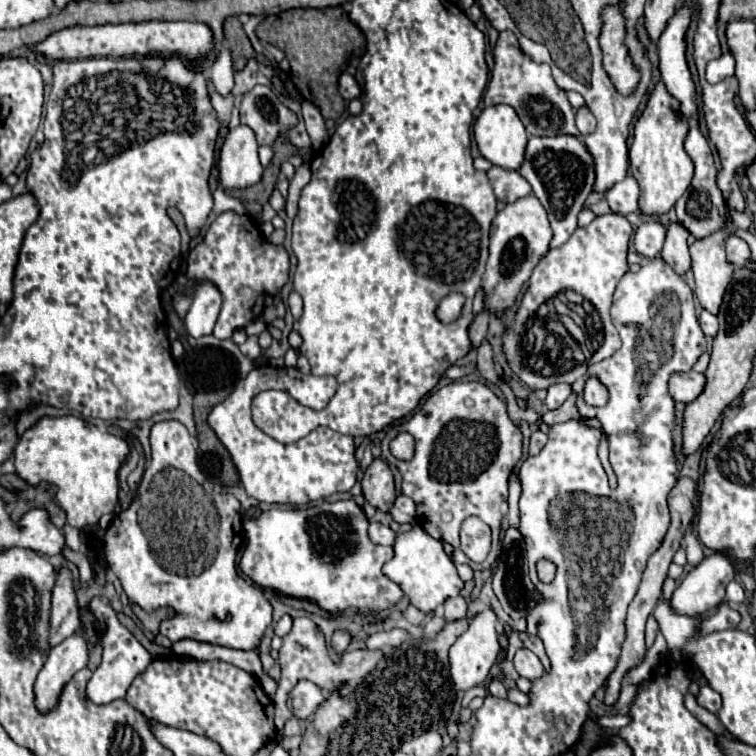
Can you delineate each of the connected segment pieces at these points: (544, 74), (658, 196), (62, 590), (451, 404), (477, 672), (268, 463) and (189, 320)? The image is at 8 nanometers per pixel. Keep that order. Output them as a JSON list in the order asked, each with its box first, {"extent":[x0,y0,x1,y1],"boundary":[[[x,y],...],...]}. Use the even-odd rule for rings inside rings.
[{"extent":[483,30,581,136],"boundary":[[[511,30],[499,32],[499,38],[491,54],[495,64],[487,90],[483,94],[485,106],[493,106],[493,104],[511,106],[523,120],[527,134],[533,136],[559,136],[559,134],[581,136],[575,126],[575,110],[569,104],[567,94],[555,84],[551,76],[551,68],[547,64],[537,64],[527,54],[523,54],[517,36]]]},{"extent":[629,82,693,216],"boundary":[[[659,82],[647,102],[643,116],[635,124],[633,144],[629,148],[629,164],[631,174],[639,182],[641,198],[639,210],[645,216],[667,214],[675,202],[685,194],[693,180],[693,162],[683,148],[683,140],[687,134],[687,120],[673,108],[673,98]]]},{"extent":[49,566,81,646],"boundary":[[[67,566],[57,570],[53,598],[51,598],[51,636],[49,644],[55,646],[71,636],[81,626],[79,620],[79,604],[73,574]]]},{"extent":[381,380,523,570],"boundary":[[[457,380],[457,382],[443,386],[441,390],[433,392],[425,400],[425,404],[407,422],[391,426],[385,440],[381,442],[381,450],[383,450],[383,458],[389,464],[395,464],[401,472],[403,494],[413,498],[415,506],[417,506],[417,514],[421,514],[425,522],[429,522],[437,528],[437,536],[441,542],[449,542],[453,546],[459,546],[459,528],[467,516],[479,516],[485,524],[489,524],[489,528],[493,530],[493,546],[491,546],[491,552],[483,564],[473,564],[459,548],[455,550],[457,562],[469,564],[473,570],[485,570],[485,568],[491,568],[495,564],[495,560],[501,552],[499,534],[501,534],[501,520],[507,514],[507,480],[509,480],[509,474],[513,472],[515,464],[521,460],[521,452],[523,452],[521,444],[523,444],[521,430],[509,420],[507,410],[505,410],[505,402],[501,402],[481,382],[459,382]],[[395,432],[409,432],[415,438],[413,460],[403,462],[403,460],[397,460],[389,452],[389,442],[393,440]]]},{"extent":[449,606,501,690],"boundary":[[[487,606],[481,610],[471,622],[469,628],[457,638],[457,642],[449,650],[449,664],[451,664],[451,678],[457,690],[469,690],[473,686],[483,684],[483,680],[489,676],[491,666],[497,660],[497,654],[501,650],[497,640],[497,612],[493,606]]]},{"extent":[209,364,359,506],"boundary":[[[263,364],[257,366],[245,380],[239,380],[231,396],[211,410],[209,426],[229,450],[247,494],[269,504],[301,506],[319,498],[329,498],[333,492],[349,492],[357,482],[355,476],[359,468],[355,460],[353,438],[339,434],[327,426],[319,426],[295,444],[279,444],[277,440],[271,440],[251,420],[253,396],[269,388],[285,390],[295,400],[299,400],[299,404],[305,404],[313,410],[323,410],[333,398],[337,382],[331,376],[305,376],[297,368],[273,368],[269,364]]]},{"extent":[185,282,221,338],"boundary":[[[205,282],[199,284],[195,290],[195,300],[191,304],[191,310],[185,316],[185,330],[191,338],[201,338],[213,334],[213,326],[217,322],[221,310],[221,294],[219,290]]]}]

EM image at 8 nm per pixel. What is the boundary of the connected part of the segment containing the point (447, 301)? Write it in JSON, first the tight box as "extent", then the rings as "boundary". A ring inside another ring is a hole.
{"extent":[437,294,465,322],"boundary":[[[451,294],[451,296],[443,298],[443,302],[439,304],[439,310],[437,310],[437,316],[443,322],[453,322],[461,312],[463,302],[465,302],[465,298],[461,294]]]}

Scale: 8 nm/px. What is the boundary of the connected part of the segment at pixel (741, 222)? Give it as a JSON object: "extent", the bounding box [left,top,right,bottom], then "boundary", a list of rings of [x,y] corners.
{"extent":[689,210,752,314],"boundary":[[[729,210],[729,226],[723,230],[723,232],[717,232],[717,234],[711,234],[707,238],[701,238],[701,240],[695,240],[695,244],[689,246],[689,252],[691,252],[691,260],[693,260],[693,274],[695,274],[695,296],[699,298],[701,306],[705,310],[709,310],[711,314],[717,314],[719,312],[719,306],[721,306],[721,300],[723,300],[723,294],[725,294],[725,288],[731,280],[731,274],[733,274],[733,266],[725,260],[725,240],[733,234],[735,228],[741,226],[742,229],[749,229],[752,224],[751,214],[747,212],[735,212],[735,210]]]}

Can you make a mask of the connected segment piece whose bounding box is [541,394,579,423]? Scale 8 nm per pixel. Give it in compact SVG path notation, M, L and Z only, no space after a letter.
M571 394L571 396L567 398L567 402L563 402L563 406L559 406L559 408L549 410L547 414L543 414L541 420L543 420L543 422L555 422L555 417L556 423L566 422L571 420L571 418L579 418L579 412L577 412L577 408L575 408L575 394Z

